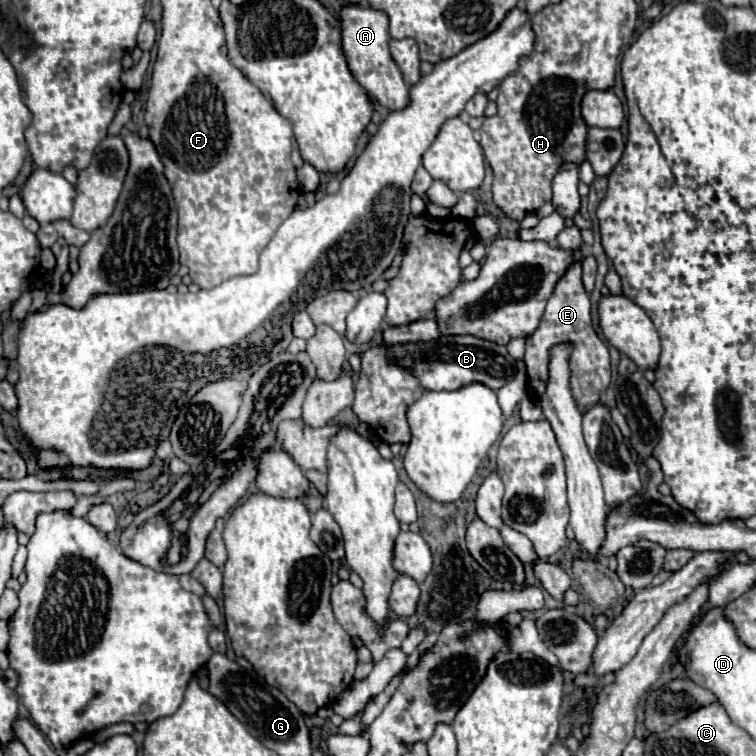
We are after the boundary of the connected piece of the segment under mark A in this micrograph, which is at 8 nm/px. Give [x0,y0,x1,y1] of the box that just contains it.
[341,6,409,112]

